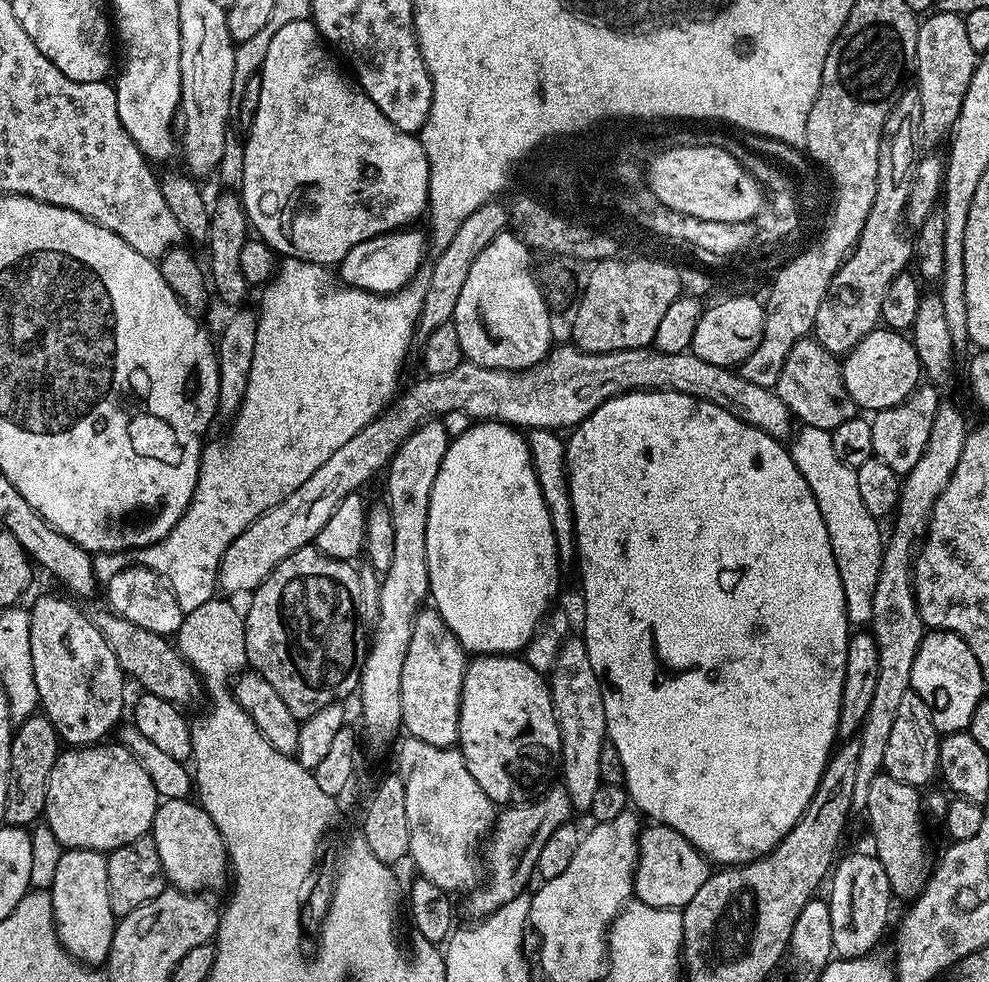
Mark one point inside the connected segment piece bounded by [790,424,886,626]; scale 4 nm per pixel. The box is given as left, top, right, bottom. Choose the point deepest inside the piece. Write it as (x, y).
(858, 548)

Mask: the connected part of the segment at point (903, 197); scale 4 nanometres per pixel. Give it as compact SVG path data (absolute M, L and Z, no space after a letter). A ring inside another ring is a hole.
M915 86L905 87L902 98L890 110L886 122L882 126L880 135L880 149L878 150L878 186L874 190L874 206L870 206L870 214L866 214L866 226L862 226L862 234L858 238L852 255L836 272L836 277L830 282L826 298L822 306L818 306L818 318L814 329L814 339L826 350L837 354L847 354L852 351L866 334L873 332L881 323L883 299L895 276L905 271L914 260L914 240L910 235L906 213L910 202L912 179L916 176L918 165L922 159L922 152L916 149L916 143L921 143L922 133L922 94Z

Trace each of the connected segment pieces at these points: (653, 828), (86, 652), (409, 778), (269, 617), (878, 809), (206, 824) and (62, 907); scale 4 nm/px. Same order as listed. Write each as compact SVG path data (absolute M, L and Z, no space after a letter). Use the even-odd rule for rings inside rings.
M655 822L641 827L636 873L632 879L632 890L639 903L682 910L690 902L690 898L698 894L702 882L706 882L709 875L709 861L704 859L703 854L689 840L682 838L678 830Z
M40 596L30 605L30 651L31 661L34 666L34 681L38 686L38 698L40 699L39 707L42 709L43 715L47 716L49 722L56 727L56 735L65 745L68 746L87 746L89 744L98 744L109 739L108 736L117 731L118 725L121 723L120 715L124 712L124 683L126 677L118 658L114 658L114 650L110 650L110 646L106 646L106 638L102 638L102 634L98 630L98 626L94 626L91 615L86 611L83 612L76 604L71 604L68 600L63 600L60 596Z
M413 736L401 739L399 744L400 768L398 768L398 774L406 786L406 818L410 825L408 856L416 863L416 868L420 871L417 873L423 879L434 882L434 886L438 886L449 894L467 893L481 883L482 841L491 833L496 823L497 805L482 790L482 786L478 786L478 782L474 782L474 774L470 774L470 770L466 770L466 762L459 747L430 746L430 742L422 742Z
M314 546L299 548L294 550L294 554L290 554L282 562L278 562L276 569L256 587L255 592L251 593L250 600L252 600L252 605L249 606L248 612L246 608L246 611L243 613L248 664L251 671L257 672L262 678L266 678L266 682L270 682L270 686L274 686L274 690L278 690L278 698L282 698L282 702L286 702L290 714L294 714L297 720L303 722L306 718L318 714L318 710L343 701L345 699L343 696L348 696L351 692L353 695L359 689L360 672L364 669L366 628L364 632L363 626L365 627L365 625L362 623L360 614L360 573L355 563L339 560L338 558L330 558L318 551Z
M887 774L876 776L874 782L870 782L866 817L872 827L872 840L876 843L874 855L882 862L882 870L886 870L886 878L890 878L892 894L896 898L919 896L930 875L928 840L924 837L925 809L920 795L921 789L898 782L898 778L890 778Z
M195 799L165 800L157 803L154 822L152 823L151 836L154 838L154 846L158 846L158 858L162 858L162 870L164 879L173 888L180 888L183 892L208 892L220 888L230 876L228 862L228 850L222 842L222 834L218 826L206 814L206 810L200 807Z
M85 848L67 849L58 862L51 886L56 933L62 946L74 959L85 966L100 966L110 954L117 916L110 906L110 886L105 853Z

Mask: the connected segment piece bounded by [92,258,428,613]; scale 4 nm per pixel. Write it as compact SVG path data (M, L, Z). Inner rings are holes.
M284 258L279 261L274 279L263 289L264 297L260 300L260 308L258 307L254 362L250 365L250 383L246 385L246 398L231 421L232 433L229 434L228 441L225 444L205 443L203 450L200 451L200 473L190 506L184 511L183 518L176 523L174 530L170 530L167 538L151 544L149 548L128 548L126 551L98 552L93 555L92 564L95 566L95 576L99 583L107 584L115 574L126 568L133 566L151 568L172 587L174 598L178 598L178 606L182 606L184 613L194 610L197 606L203 606L205 602L210 602L217 595L220 563L230 545L262 513L269 512L275 504L281 504L290 493L298 490L298 486L302 486L302 482L306 482L306 478L310 478L310 474L314 474L314 470L318 470L318 466L322 466L322 462L326 462L326 458L330 458L330 454L334 454L334 450L338 450L343 444L350 442L350 438L354 438L354 434L358 434L358 430L362 430L368 423L375 420L384 411L389 401L397 395L398 389L401 387L400 371L404 368L404 359L407 358L408 351L411 350L412 344L414 345L416 324L422 314L422 302L426 298L426 286L428 285L427 275L417 274L402 290L389 292L387 296L379 296L377 292L364 292L360 288L347 286L336 288L337 277L333 273L332 277L328 272L331 271L325 265L315 264L309 260L299 261L295 258Z

